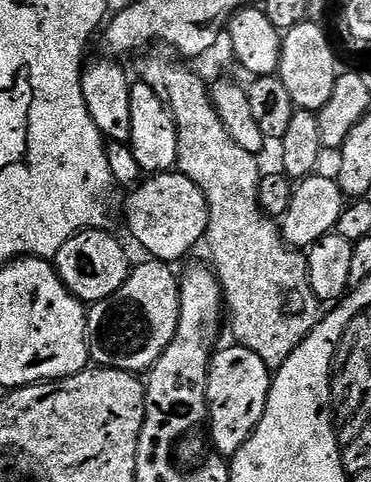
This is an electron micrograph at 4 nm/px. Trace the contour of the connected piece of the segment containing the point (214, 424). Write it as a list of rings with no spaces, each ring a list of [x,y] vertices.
[[[238,344],[230,345],[231,346],[225,347],[224,350],[223,347],[216,349],[215,353],[211,356],[211,367],[207,373],[207,422],[209,423],[209,427],[211,426],[211,440],[209,436],[209,442],[211,446],[212,444],[215,445],[214,453],[218,455],[218,457],[228,460],[234,458],[235,453],[245,444],[245,440],[249,440],[253,436],[253,432],[257,428],[257,424],[261,424],[261,416],[265,416],[265,404],[269,400],[271,379],[273,377],[272,371],[267,369],[265,360],[261,360],[261,356],[257,356],[257,352],[249,352],[249,348],[245,348]]]

